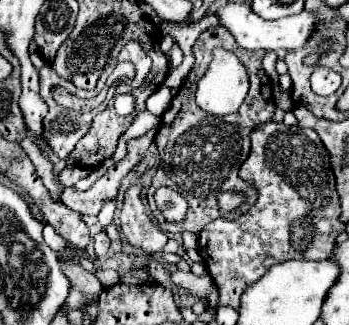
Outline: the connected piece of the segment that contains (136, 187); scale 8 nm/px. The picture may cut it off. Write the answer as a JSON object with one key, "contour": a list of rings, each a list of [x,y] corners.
{"contour":[[[135,181],[125,195],[125,205],[121,209],[121,217],[119,217],[121,231],[131,245],[141,247],[147,253],[157,253],[165,247],[167,235],[153,225],[153,221],[145,213],[139,193],[141,193],[141,181]]]}

